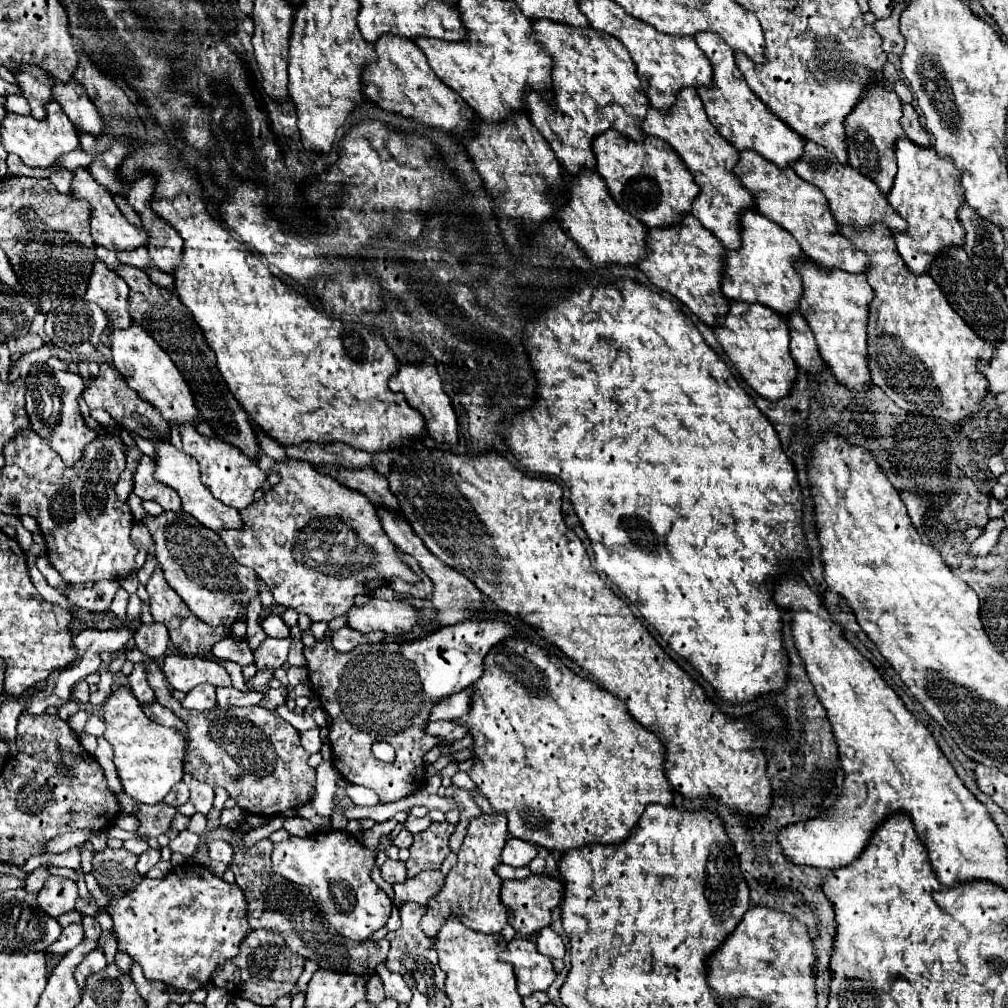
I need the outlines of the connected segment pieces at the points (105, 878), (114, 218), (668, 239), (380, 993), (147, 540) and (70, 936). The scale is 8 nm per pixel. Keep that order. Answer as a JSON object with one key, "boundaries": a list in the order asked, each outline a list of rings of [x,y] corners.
{"boundaries":[[[[103,849],[93,855],[93,877],[109,897],[123,897],[143,879],[135,873],[137,855],[127,849]]],[[[79,169],[73,177],[73,183],[71,183],[71,189],[75,193],[75,197],[79,199],[85,199],[91,203],[93,207],[93,213],[91,213],[91,235],[93,235],[93,241],[95,245],[99,247],[105,247],[109,251],[135,251],[139,249],[141,245],[145,245],[147,241],[147,235],[145,231],[137,229],[135,225],[131,225],[125,215],[117,209],[115,201],[113,201],[113,195],[103,187],[99,185],[85,169]]],[[[681,217],[671,229],[649,229],[647,257],[639,261],[639,269],[651,283],[687,305],[705,325],[715,327],[717,317],[727,315],[727,299],[719,293],[723,275],[723,245],[693,217]]],[[[371,973],[371,977],[367,979],[365,991],[367,991],[367,999],[369,1001],[383,1001],[383,997],[385,997],[383,985],[381,985],[381,981],[379,981],[379,977],[375,973]]],[[[137,521],[137,523],[135,523],[133,533],[131,533],[131,539],[133,539],[137,545],[145,545],[145,549],[147,549],[149,553],[153,553],[151,533],[149,533],[149,529],[147,529],[147,527],[143,527],[143,525],[141,525],[141,521]]],[[[81,921],[71,923],[71,925],[67,925],[67,927],[63,929],[61,937],[59,937],[45,953],[49,953],[49,955],[59,955],[59,957],[61,957],[61,955],[65,955],[67,951],[71,951],[73,947],[77,947],[81,939],[83,939],[83,923],[81,923]]]]}

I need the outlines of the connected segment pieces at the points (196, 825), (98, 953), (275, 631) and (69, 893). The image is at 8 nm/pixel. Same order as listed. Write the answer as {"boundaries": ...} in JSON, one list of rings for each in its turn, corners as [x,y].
{"boundaries":[[[[195,813],[190,817],[190,822],[188,826],[188,830],[196,833],[203,834],[207,828],[207,817],[201,813]]],[[[95,947],[95,949],[93,949],[91,953],[87,953],[85,959],[77,965],[77,969],[75,969],[75,979],[77,979],[77,983],[83,987],[83,985],[85,985],[85,979],[87,979],[89,975],[101,971],[105,965],[107,965],[107,961],[105,961],[103,951],[101,951],[99,947]]],[[[277,615],[265,617],[265,619],[261,621],[261,625],[263,625],[263,629],[265,629],[265,633],[267,633],[269,637],[277,637],[277,639],[281,639],[281,637],[287,637],[287,635],[289,635],[287,625],[285,625],[283,619],[277,617]]],[[[55,875],[49,877],[45,887],[39,891],[39,905],[51,917],[75,911],[77,899],[79,899],[77,883],[65,877],[55,877]]]]}

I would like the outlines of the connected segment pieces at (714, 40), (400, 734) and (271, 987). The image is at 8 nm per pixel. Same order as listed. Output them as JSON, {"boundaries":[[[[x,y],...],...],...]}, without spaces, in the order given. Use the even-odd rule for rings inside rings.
{"boundaries":[[[[699,33],[695,41],[713,67],[713,85],[701,85],[697,87],[697,93],[703,99],[705,113],[715,129],[739,151],[753,149],[777,167],[787,167],[791,161],[797,161],[803,153],[803,139],[779,117],[775,117],[775,113],[771,113],[771,109],[767,109],[767,105],[763,105],[763,101],[749,89],[735,65],[733,49],[721,37],[715,37],[715,33]]],[[[467,619],[463,623],[441,627],[435,633],[429,633],[421,639],[415,639],[403,645],[395,641],[389,641],[389,643],[383,641],[375,645],[359,645],[347,653],[339,653],[331,645],[331,631],[327,631],[325,637],[315,643],[315,647],[303,647],[309,681],[313,681],[311,683],[313,695],[319,699],[321,707],[329,715],[329,743],[333,751],[335,769],[349,783],[357,783],[357,785],[373,789],[379,795],[381,803],[399,801],[423,789],[427,781],[427,769],[423,765],[423,757],[429,749],[435,747],[435,737],[431,737],[425,731],[431,709],[445,697],[479,681],[479,677],[483,675],[483,661],[487,653],[497,643],[509,637],[523,637],[523,633],[505,621]],[[375,741],[387,741],[395,747],[397,757],[393,763],[381,763],[379,759],[373,757],[371,745]]],[[[257,929],[247,933],[239,955],[227,961],[221,969],[217,969],[211,981],[219,987],[225,987],[233,997],[243,997],[259,1005],[273,1005],[277,997],[291,993],[301,971],[303,961],[299,961],[299,957],[295,957],[291,949],[283,945],[283,937],[267,929]]]]}

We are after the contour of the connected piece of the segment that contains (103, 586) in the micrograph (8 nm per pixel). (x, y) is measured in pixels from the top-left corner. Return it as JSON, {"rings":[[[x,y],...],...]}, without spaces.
{"rings":[[[97,581],[91,587],[85,587],[78,591],[69,589],[67,599],[73,605],[79,605],[93,613],[105,613],[109,611],[109,605],[115,597],[115,591],[119,587],[119,581]]]}

